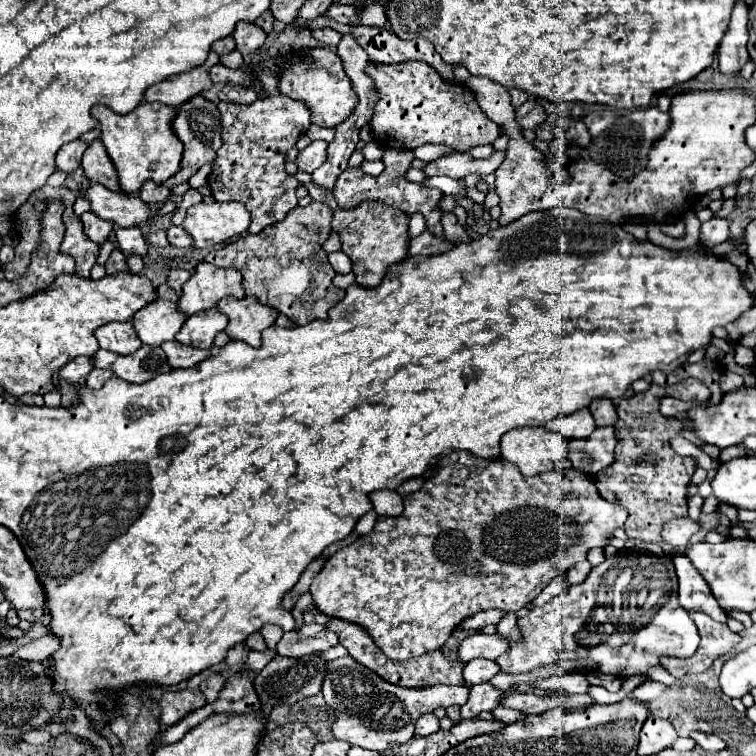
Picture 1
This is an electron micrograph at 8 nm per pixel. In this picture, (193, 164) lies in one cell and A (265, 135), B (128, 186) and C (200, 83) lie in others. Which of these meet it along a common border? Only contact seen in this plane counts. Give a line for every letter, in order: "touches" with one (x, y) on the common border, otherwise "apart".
A: touches (220, 133)
B: touches (180, 141)
C: touches (189, 99)

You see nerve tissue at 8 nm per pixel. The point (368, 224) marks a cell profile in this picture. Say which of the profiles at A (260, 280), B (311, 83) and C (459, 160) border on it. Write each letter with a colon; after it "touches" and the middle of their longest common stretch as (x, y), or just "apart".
A: touches (330, 220)
B: apart
C: apart

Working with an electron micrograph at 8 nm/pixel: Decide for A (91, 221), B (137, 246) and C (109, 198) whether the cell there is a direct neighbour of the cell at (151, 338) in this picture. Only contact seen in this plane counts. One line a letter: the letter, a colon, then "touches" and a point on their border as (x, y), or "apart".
A: apart
B: apart
C: apart

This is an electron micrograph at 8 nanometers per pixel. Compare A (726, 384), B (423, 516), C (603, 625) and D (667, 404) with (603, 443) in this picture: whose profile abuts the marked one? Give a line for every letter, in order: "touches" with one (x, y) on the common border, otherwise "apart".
A: apart
B: touches (583, 472)
C: apart
D: apart

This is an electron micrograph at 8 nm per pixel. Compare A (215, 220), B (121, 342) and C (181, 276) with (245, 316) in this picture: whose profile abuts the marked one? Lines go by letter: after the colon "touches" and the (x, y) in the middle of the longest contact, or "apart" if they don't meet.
A: apart
B: apart
C: apart

